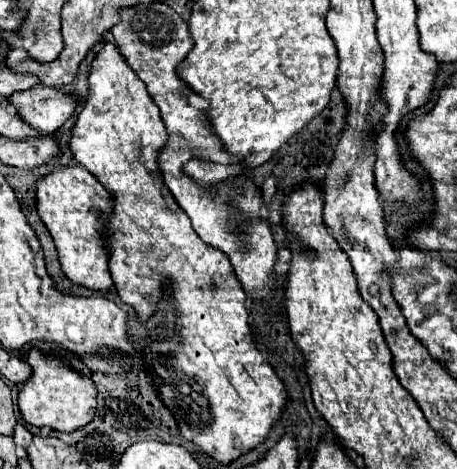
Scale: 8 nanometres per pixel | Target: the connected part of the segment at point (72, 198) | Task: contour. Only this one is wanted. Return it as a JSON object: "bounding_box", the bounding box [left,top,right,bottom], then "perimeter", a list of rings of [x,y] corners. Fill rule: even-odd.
{"bounding_box":[35,165,113,289],"perimeter":[[[67,165],[39,179],[35,183],[35,193],[37,213],[53,237],[59,253],[59,263],[67,279],[89,289],[109,289],[113,281],[107,267],[107,253],[99,241],[99,223],[111,209],[111,197],[107,189],[81,165]]]}

